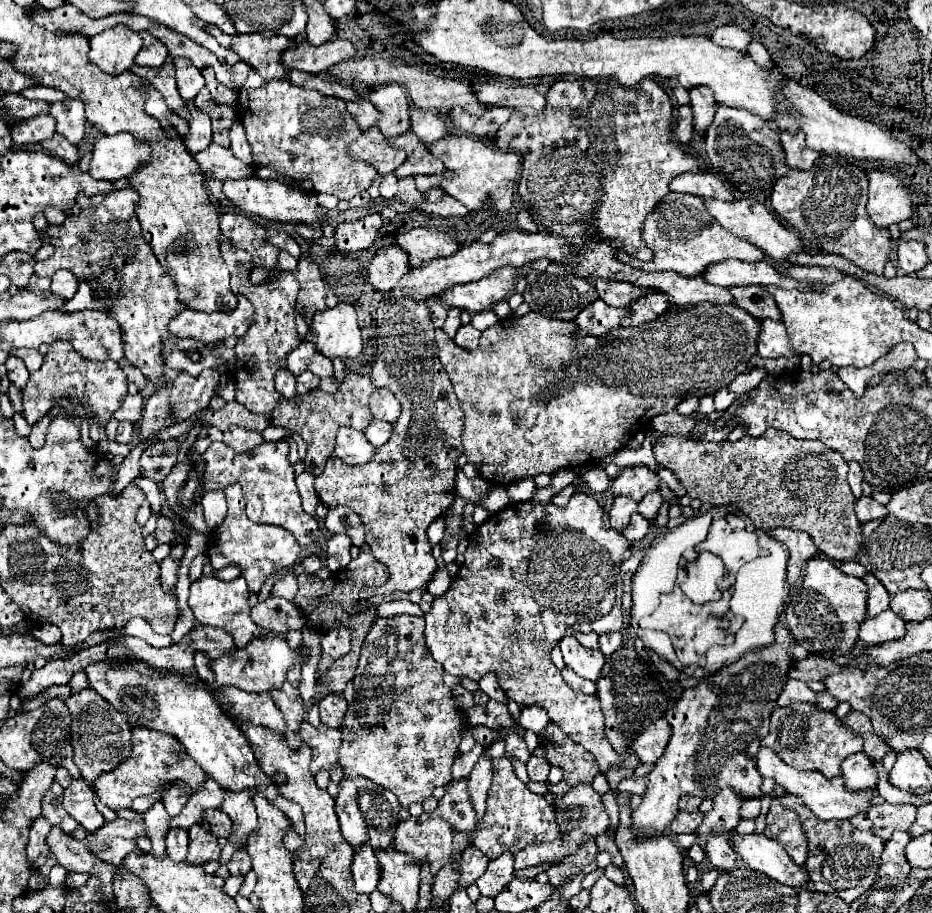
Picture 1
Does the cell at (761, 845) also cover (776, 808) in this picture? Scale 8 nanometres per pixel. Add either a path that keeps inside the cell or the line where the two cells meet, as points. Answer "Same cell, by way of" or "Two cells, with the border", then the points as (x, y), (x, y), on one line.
Two cells, with the border (765, 834), (770, 839), (777, 840), (795, 864), (804, 867)

